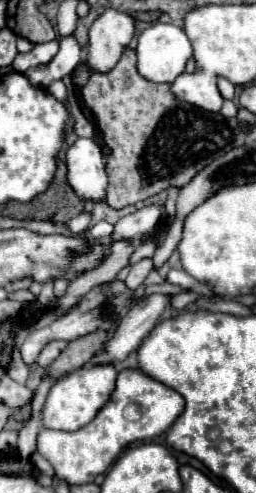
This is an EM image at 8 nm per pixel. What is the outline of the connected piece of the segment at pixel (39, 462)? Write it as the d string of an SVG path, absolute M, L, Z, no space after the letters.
M33 453L33 455L31 455L31 463L35 465L35 469L37 469L39 473L45 473L45 475L49 475L49 477L53 477L53 469L51 469L51 465L49 465L49 461L47 461L45 457L41 457L39 453Z

